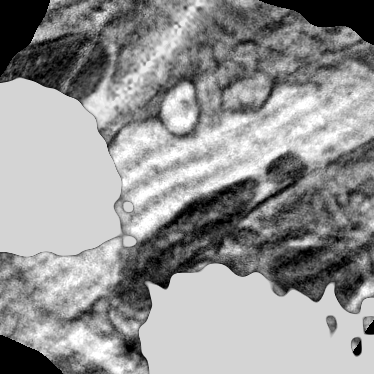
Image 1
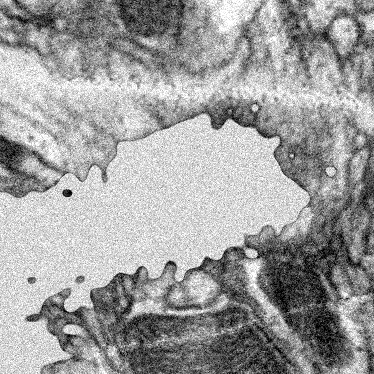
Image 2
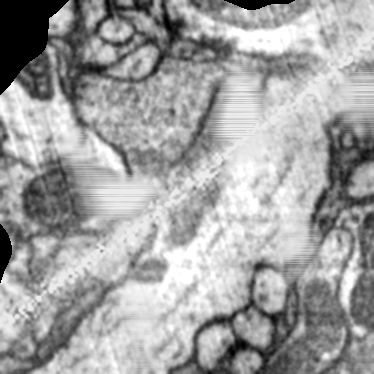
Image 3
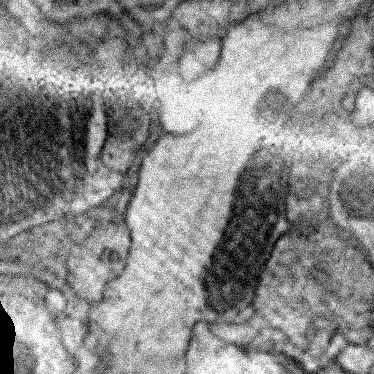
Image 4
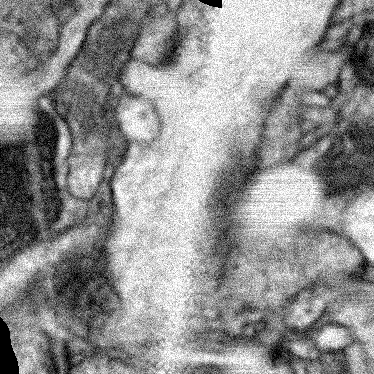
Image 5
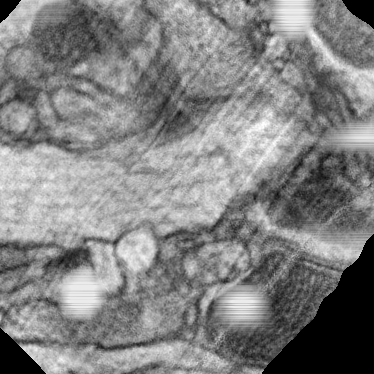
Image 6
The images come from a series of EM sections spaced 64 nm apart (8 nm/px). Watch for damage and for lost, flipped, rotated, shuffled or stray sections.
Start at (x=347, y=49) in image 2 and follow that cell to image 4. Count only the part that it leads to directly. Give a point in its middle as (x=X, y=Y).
(x=362, y=359)

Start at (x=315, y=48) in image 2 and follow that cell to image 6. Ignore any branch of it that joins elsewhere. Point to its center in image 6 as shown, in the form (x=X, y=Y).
(x=227, y=2)

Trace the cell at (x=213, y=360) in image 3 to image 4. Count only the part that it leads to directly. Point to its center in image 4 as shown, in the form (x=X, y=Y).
(x=204, y=57)

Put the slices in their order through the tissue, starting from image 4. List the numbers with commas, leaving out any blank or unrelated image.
4, 1, 3, 5, 6, 2

